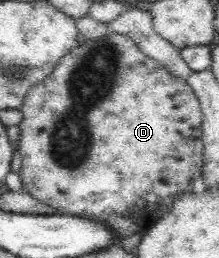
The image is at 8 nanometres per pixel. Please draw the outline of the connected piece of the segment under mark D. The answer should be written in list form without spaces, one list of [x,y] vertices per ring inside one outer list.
[[[111,32],[104,38],[97,41],[86,41],[83,45],[72,49],[65,55],[53,72],[47,75],[46,79],[40,80],[27,93],[27,99],[21,106],[23,114],[22,122],[19,123],[20,139],[17,147],[22,161],[19,167],[21,187],[26,193],[30,193],[36,201],[42,201],[50,205],[56,214],[78,214],[86,218],[102,219],[108,228],[118,233],[119,239],[126,239],[130,235],[140,235],[148,231],[154,223],[160,221],[165,214],[172,209],[172,204],[176,201],[178,194],[194,189],[193,182],[201,177],[201,167],[203,158],[202,140],[202,113],[200,103],[195,96],[194,90],[183,78],[175,77],[174,74],[162,64],[144,55],[139,47],[136,47],[132,39],[125,35]]]

